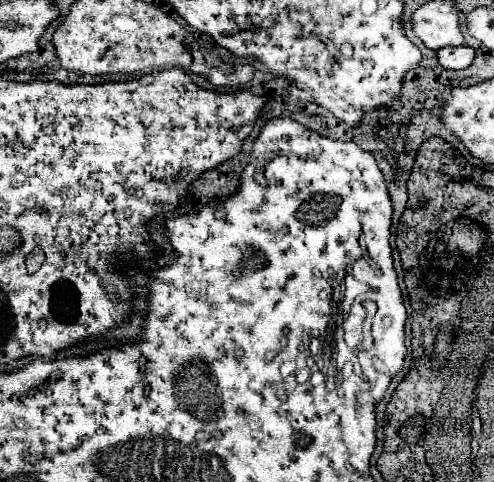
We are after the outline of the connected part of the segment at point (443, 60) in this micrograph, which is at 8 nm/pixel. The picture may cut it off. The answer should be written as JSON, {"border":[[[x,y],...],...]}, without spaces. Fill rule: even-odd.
{"border":[[[446,46],[440,48],[436,54],[438,54],[438,64],[448,70],[464,70],[474,60],[474,50],[468,46],[458,46],[458,48]]]}

